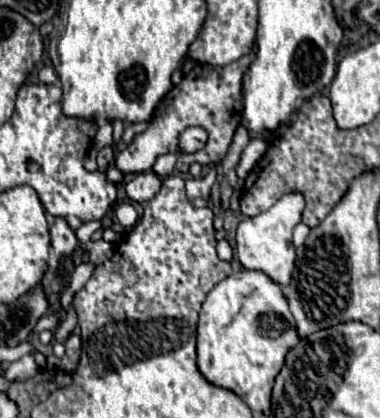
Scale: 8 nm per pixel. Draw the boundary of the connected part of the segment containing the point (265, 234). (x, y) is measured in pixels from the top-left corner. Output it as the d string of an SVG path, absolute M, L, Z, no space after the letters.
M288 193L282 199L278 199L268 211L256 217L242 219L236 231L236 243L238 243L236 251L244 269L262 271L280 287L290 283L290 275L296 261L292 245L292 229L302 221L302 209L304 209L304 197L300 193Z

